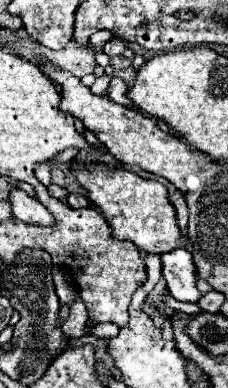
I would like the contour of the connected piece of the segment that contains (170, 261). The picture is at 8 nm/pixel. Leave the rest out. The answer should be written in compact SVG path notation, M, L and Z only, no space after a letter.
M186 248L162 254L162 276L168 282L168 294L172 298L180 302L198 302L196 268L192 264L192 254Z

